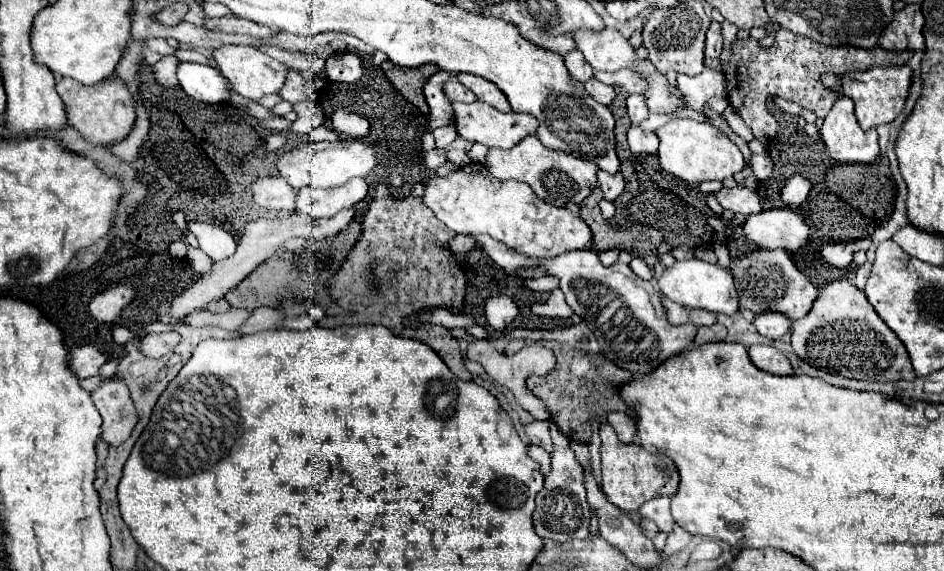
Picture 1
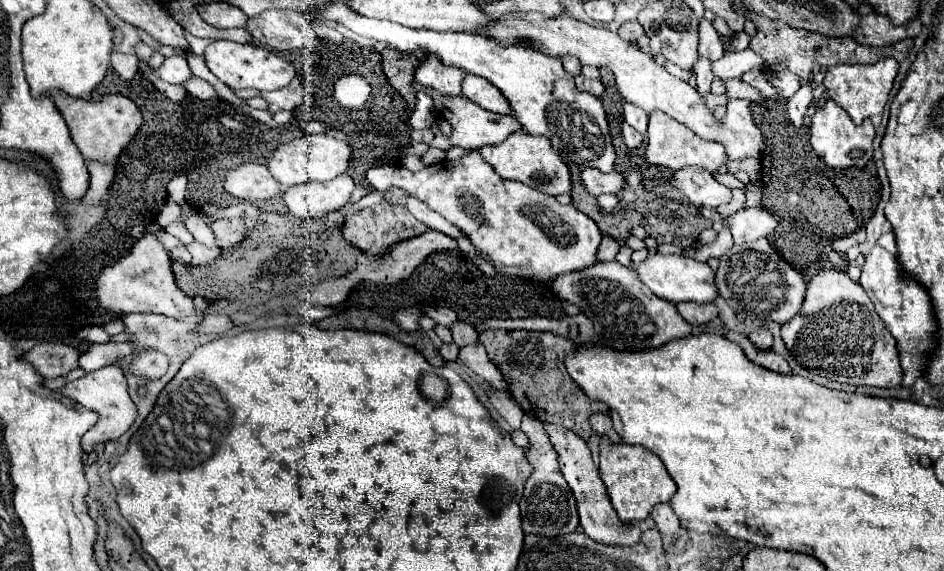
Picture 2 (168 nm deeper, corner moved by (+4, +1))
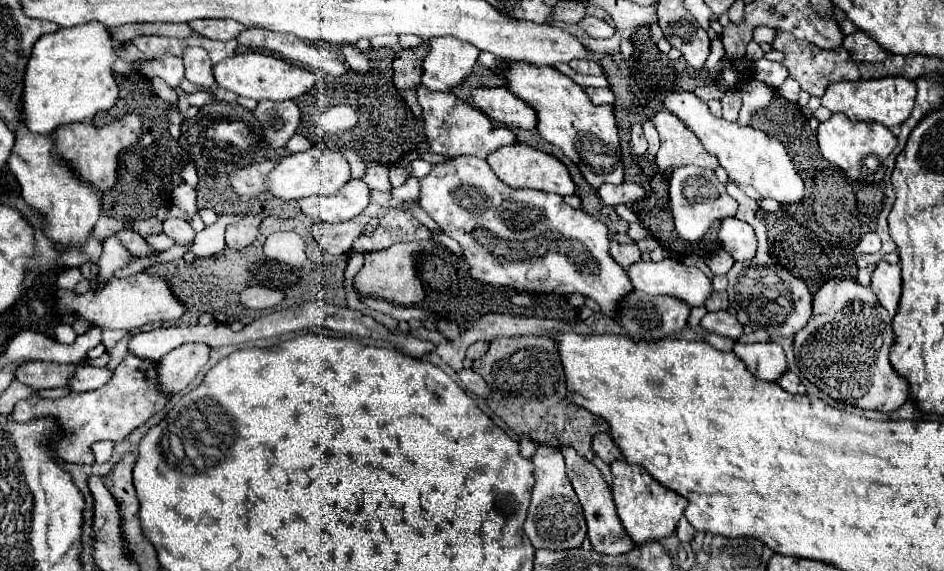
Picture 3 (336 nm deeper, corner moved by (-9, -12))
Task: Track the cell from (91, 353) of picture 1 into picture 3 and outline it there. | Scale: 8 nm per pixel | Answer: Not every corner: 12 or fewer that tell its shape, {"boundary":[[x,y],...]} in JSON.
{"boundary":[[30,361],[16,379],[32,389],[66,387],[80,363]]}

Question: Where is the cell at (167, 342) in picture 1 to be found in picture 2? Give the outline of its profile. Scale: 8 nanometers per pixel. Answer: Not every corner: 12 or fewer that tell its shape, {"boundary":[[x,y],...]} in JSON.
{"boundary":[[125,342],[91,344],[79,356],[79,368],[99,370],[131,356]]}

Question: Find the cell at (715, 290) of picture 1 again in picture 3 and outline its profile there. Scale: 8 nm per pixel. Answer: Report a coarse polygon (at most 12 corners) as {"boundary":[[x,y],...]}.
{"boundary":[[638,261],[634,289],[704,307],[714,291],[698,267]]}

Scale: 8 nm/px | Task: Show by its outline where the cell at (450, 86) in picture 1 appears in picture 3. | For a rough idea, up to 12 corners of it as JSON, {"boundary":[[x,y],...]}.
{"boundary":[[454,37],[430,41],[422,85],[452,91],[478,49]]}

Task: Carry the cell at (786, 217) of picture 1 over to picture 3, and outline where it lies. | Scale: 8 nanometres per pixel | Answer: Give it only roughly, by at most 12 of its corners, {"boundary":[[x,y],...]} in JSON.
{"boundary":[[736,217],[718,233],[724,249],[746,261],[756,255],[754,229]]}

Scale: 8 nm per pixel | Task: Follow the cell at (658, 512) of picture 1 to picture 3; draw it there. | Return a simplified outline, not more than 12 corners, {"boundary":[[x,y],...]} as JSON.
{"boundary":[[682,517],[676,535],[682,543],[690,543],[696,529]]}

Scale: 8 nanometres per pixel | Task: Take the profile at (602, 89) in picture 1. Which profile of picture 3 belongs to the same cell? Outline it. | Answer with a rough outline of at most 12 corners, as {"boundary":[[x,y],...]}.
{"boundary":[[588,87],[586,93],[594,105],[614,103],[614,93]]}

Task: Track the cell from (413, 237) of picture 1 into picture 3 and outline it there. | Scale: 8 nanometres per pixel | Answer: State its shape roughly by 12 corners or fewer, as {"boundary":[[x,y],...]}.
{"boundary":[[390,211],[370,235],[354,241],[358,253],[394,243],[432,239],[406,211]]}

